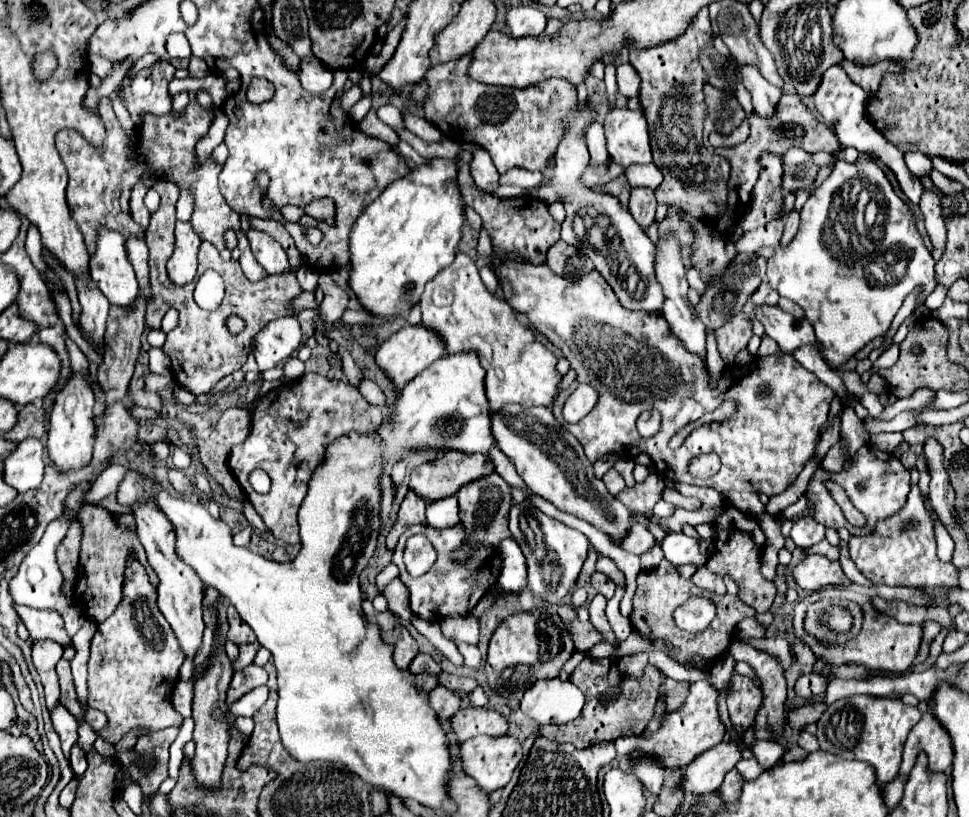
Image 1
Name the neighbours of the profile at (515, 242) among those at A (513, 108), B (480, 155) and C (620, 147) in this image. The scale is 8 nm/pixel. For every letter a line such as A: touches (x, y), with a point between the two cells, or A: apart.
A: touches (453, 139)
B: touches (473, 180)
C: apart

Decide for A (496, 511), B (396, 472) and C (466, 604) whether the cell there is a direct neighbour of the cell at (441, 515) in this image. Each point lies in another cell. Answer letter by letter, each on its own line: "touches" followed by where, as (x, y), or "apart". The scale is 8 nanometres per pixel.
A: touches (458, 507)
B: apart
C: touches (442, 528)

